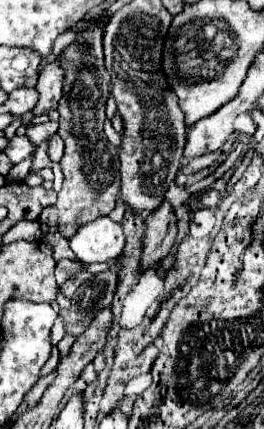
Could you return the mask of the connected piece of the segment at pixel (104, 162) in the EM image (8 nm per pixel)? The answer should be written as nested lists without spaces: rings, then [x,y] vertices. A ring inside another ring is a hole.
[[[94,21],[86,31],[80,33],[80,37],[62,53],[62,67],[66,71],[64,79],[64,95],[58,101],[58,113],[60,113],[60,129],[58,135],[66,143],[64,157],[60,161],[62,173],[64,173],[64,185],[58,193],[56,209],[58,209],[58,233],[66,239],[70,239],[80,225],[90,223],[102,215],[108,215],[118,197],[120,197],[120,159],[118,159],[118,147],[114,147],[106,135],[104,135],[104,111],[106,111],[106,99],[110,91],[110,73],[104,67],[104,53],[102,53],[102,27],[96,27],[100,23]]]

